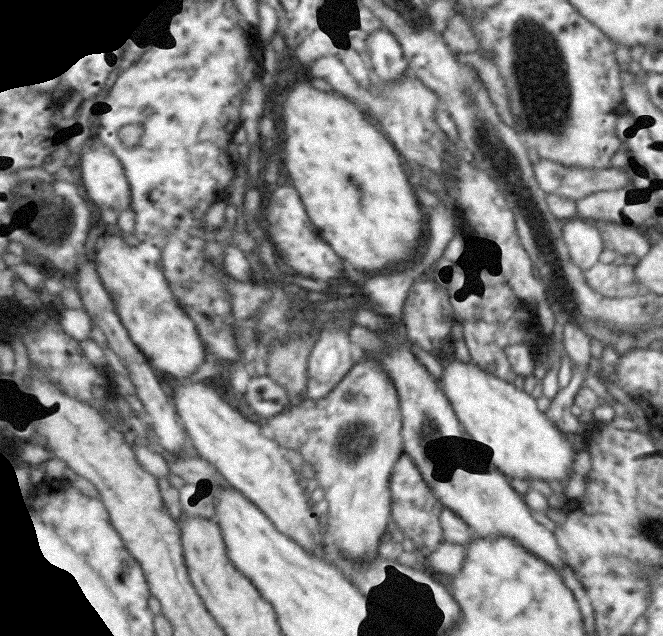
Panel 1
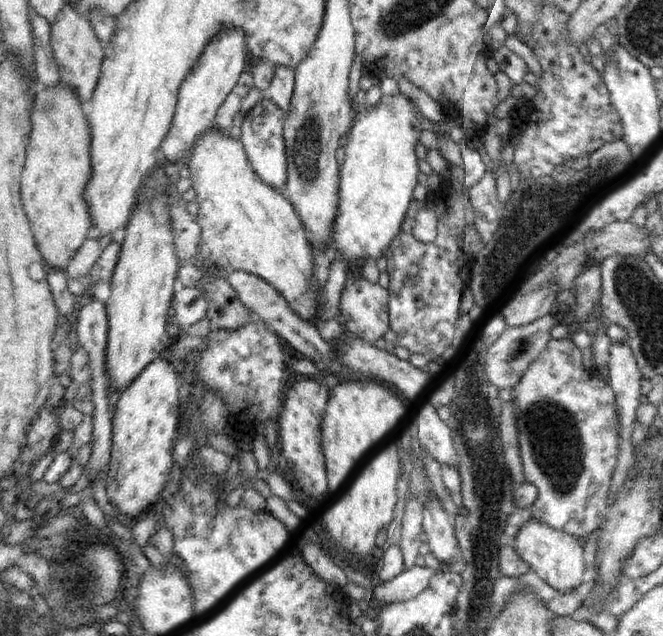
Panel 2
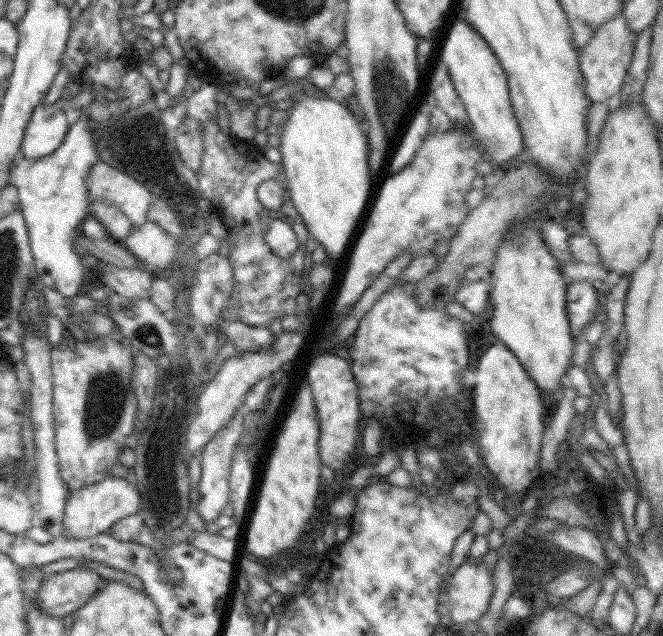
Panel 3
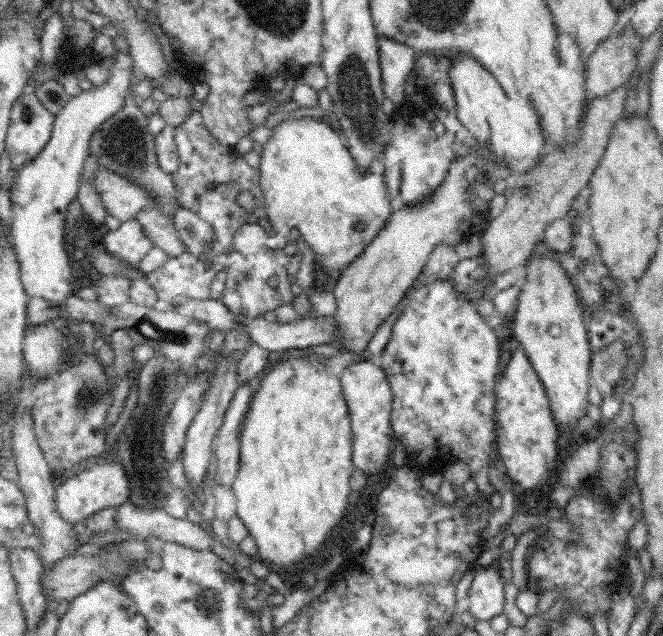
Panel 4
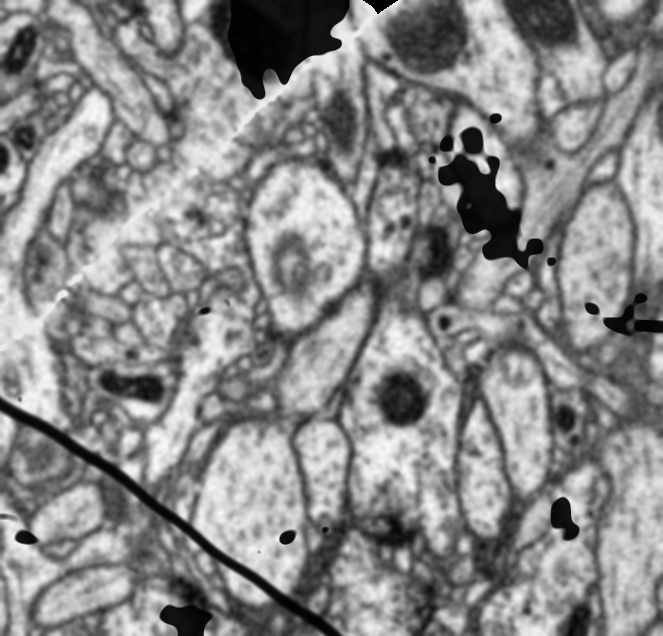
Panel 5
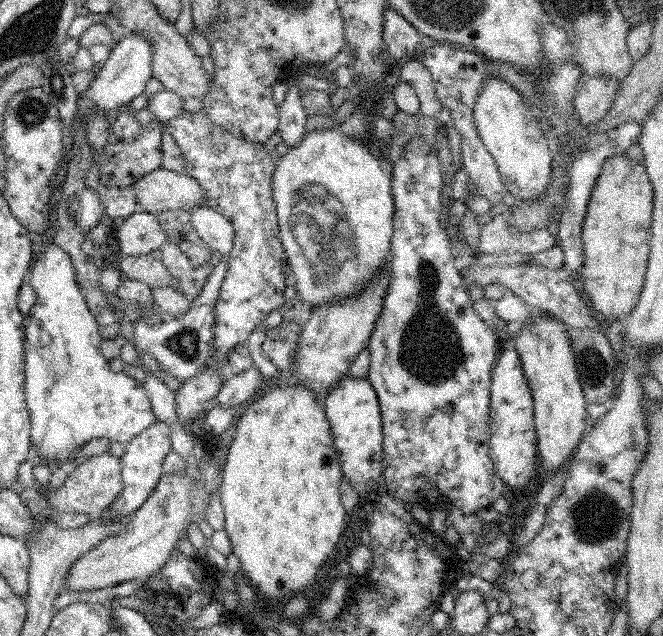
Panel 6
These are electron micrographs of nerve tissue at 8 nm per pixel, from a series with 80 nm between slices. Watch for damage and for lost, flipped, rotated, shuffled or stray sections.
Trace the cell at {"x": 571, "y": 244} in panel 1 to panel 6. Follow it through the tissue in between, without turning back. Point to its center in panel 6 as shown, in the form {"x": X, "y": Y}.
{"x": 142, "y": 235}

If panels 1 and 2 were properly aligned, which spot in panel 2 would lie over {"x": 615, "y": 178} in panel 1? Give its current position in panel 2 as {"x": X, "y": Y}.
{"x": 551, "y": 319}

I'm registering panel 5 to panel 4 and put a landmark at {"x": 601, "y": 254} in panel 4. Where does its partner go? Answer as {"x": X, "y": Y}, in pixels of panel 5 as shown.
{"x": 567, "y": 304}

